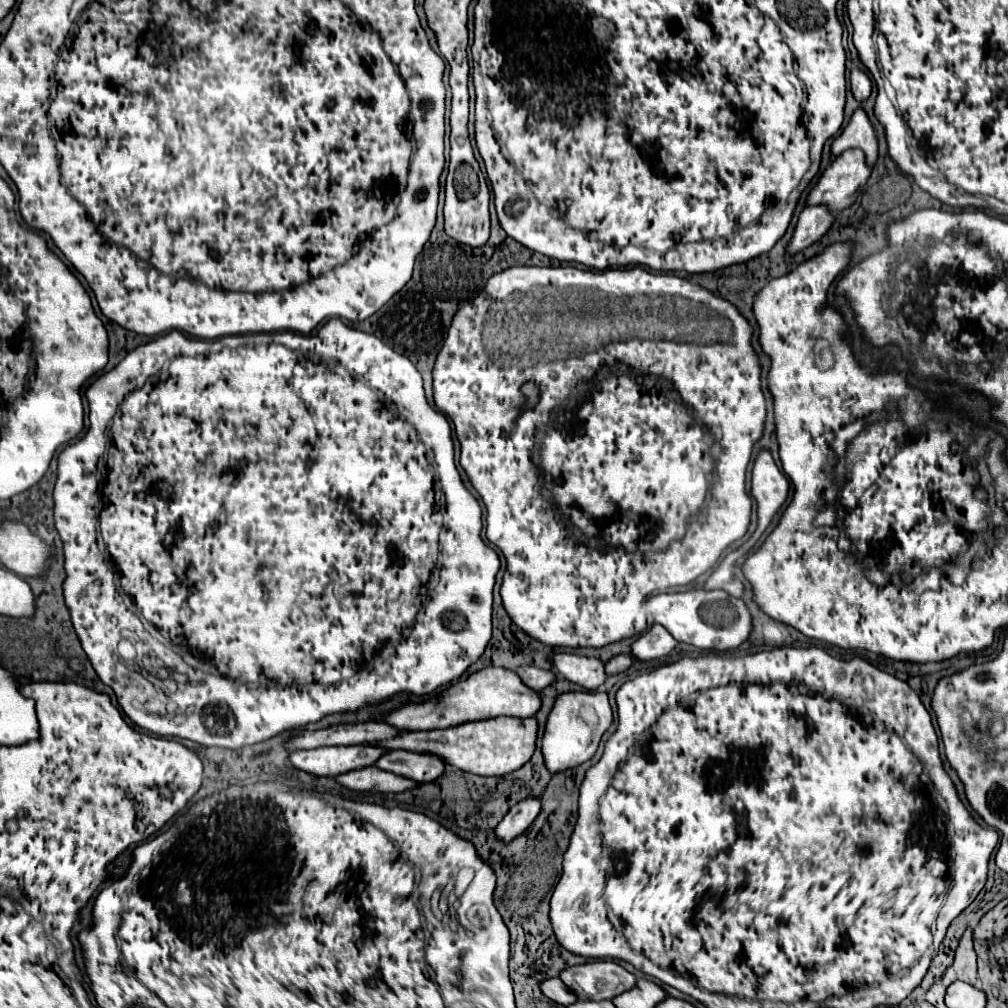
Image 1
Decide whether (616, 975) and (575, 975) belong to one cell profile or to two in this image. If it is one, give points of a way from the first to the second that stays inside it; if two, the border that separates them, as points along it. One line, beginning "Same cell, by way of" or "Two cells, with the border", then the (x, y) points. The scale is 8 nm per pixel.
Same cell, by way of (593, 971)

